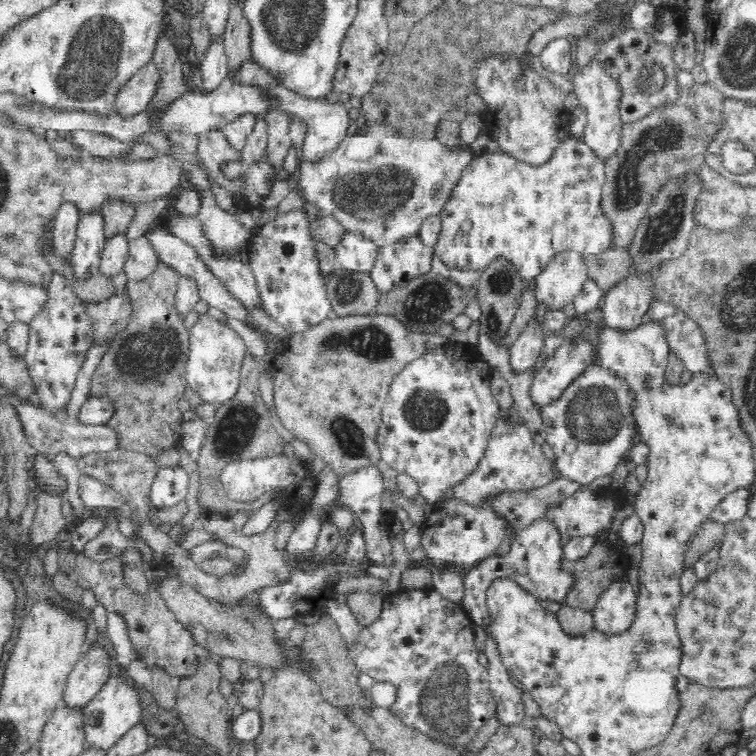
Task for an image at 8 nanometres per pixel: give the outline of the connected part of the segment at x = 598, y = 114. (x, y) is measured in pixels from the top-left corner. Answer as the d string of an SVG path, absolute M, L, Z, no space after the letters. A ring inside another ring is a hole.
M591 61L587 66L575 73L573 84L579 106L586 112L587 116L583 141L586 146L590 147L592 153L605 163L616 152L623 129L620 113L618 113L618 98L620 98L618 83L612 81L610 75L601 68L598 62Z

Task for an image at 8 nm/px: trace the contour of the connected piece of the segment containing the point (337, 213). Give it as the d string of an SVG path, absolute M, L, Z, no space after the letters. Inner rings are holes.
M372 124L362 128L362 132L356 136L346 136L334 152L317 163L299 161L300 178L297 188L308 208L338 219L345 230L359 232L382 247L394 244L400 238L419 234L428 216L441 213L463 175L463 170L475 158L468 144L464 144L463 149L452 150L428 135L425 136L424 150L420 150L420 138L414 130L388 124ZM397 135L410 137L410 150L396 150Z

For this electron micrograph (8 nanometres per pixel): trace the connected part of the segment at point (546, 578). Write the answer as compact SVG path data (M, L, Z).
M547 517L536 519L518 533L511 542L510 550L501 556L492 556L481 560L465 573L464 596L461 607L465 615L476 625L488 625L486 609L486 588L495 577L508 577L532 593L538 603L554 614L564 605L566 594L572 586L572 575L560 569L563 559L564 538L558 528Z

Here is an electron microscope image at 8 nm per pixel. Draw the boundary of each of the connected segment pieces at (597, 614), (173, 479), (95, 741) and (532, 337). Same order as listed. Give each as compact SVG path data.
M627 575L614 578L616 580L600 592L592 611L594 627L608 633L620 633L630 628L637 602Z
M160 466L149 493L150 508L162 509L175 506L186 499L189 490L189 476L180 466Z
M112 675L100 692L81 710L85 722L82 731L86 749L107 753L134 724L141 723L140 704L139 690L132 685L132 681L120 675Z
M530 320L520 333L520 336L509 347L510 356L508 363L512 373L526 372L528 368L536 367L542 357L545 333L544 324L538 325L537 321Z

